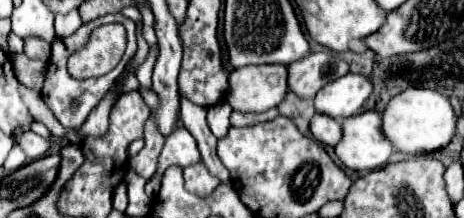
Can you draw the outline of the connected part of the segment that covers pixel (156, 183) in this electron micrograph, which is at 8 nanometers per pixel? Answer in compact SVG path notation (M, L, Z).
M176 127L176 131L172 133L172 137L168 137L168 141L164 143L164 149L160 153L158 169L156 169L154 177L146 183L148 197L154 197L158 193L162 175L164 175L164 171L170 165L178 165L178 167L194 165L198 159L200 159L200 153L198 153L198 147L196 147L194 137L184 127Z

